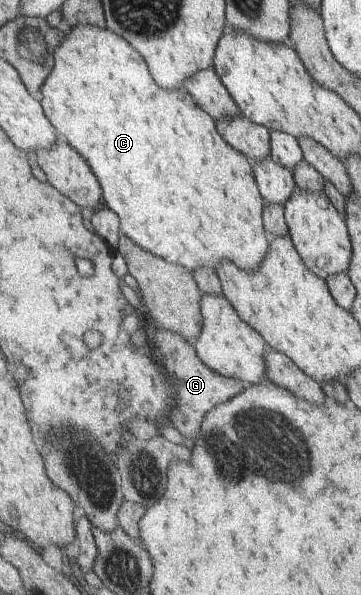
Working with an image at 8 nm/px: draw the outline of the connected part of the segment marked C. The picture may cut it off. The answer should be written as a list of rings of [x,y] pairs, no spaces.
[[[87,22],[78,23],[76,26],[71,27],[69,34],[65,36],[65,39],[58,45],[58,48],[55,50],[55,65],[49,74],[49,77],[46,79],[46,82],[42,87],[42,105],[44,106],[45,113],[49,118],[49,121],[52,121],[52,124],[56,127],[59,136],[62,139],[68,141],[81,155],[85,156],[85,159],[92,165],[93,171],[97,174],[99,181],[101,182],[103,191],[104,191],[104,200],[106,205],[109,206],[117,215],[120,217],[120,231],[121,233],[129,236],[133,241],[136,241],[143,249],[166,259],[174,264],[181,264],[184,268],[191,270],[194,275],[196,269],[204,268],[205,266],[210,268],[217,269],[218,265],[223,263],[225,260],[234,261],[241,269],[246,270],[256,270],[258,265],[261,263],[261,260],[264,260],[268,255],[268,249],[270,247],[270,235],[265,229],[264,226],[264,204],[265,199],[260,192],[260,186],[257,181],[255,181],[255,176],[253,175],[254,167],[251,167],[249,163],[250,159],[247,159],[247,156],[238,149],[235,149],[220,133],[218,130],[218,125],[216,124],[214,117],[207,113],[196,101],[195,98],[184,88],[175,88],[175,89],[163,89],[160,85],[157,85],[157,82],[154,80],[152,73],[150,72],[148,63],[133,49],[133,45],[125,39],[122,35],[115,33],[109,26],[101,27],[97,24],[90,24]]]

